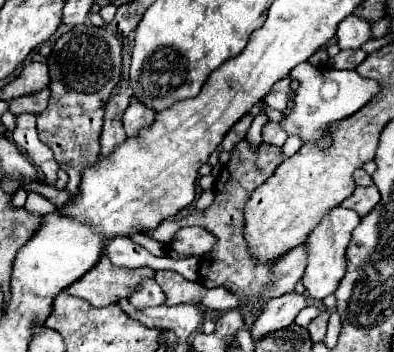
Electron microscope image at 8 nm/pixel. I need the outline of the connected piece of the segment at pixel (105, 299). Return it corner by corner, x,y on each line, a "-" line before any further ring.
105,252
105,256
101,256
101,260
89,272
85,272
85,276
81,276
81,280
75,280
69,288
65,288
65,292
83,298
89,304
107,306
121,298
129,298
133,288
143,278
153,278
153,270
119,268
109,260

